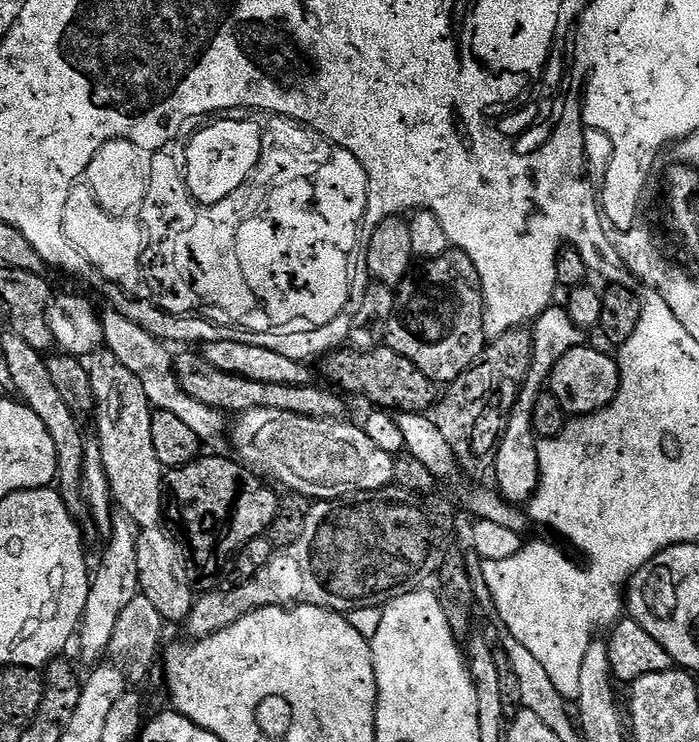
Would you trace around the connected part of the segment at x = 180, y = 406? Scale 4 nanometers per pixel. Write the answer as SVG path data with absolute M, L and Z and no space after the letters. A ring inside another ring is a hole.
M115 310L103 313L100 316L100 325L104 331L107 351L112 352L114 358L118 358L122 366L126 366L126 370L131 370L138 382L142 382L142 390L146 390L146 398L152 403L155 411L176 415L182 422L186 422L186 426L190 426L190 430L194 430L194 434L198 434L202 442L216 440L223 432L225 435L225 413L198 402L198 398L190 398L190 394L182 390L180 379L176 377L176 362L174 352L171 352L173 349L165 341L154 338L154 334L142 330L138 322L130 322L130 318Z

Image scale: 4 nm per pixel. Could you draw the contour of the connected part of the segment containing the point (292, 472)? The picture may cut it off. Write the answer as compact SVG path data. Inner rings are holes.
M255 408L239 413L236 425L231 425L232 444L237 448L239 459L255 466L261 473L269 472L276 480L300 496L309 496L309 501L338 500L341 496L354 496L358 492L379 493L396 478L396 460L393 453L374 446L364 433L363 427L344 424L340 420L316 420L313 416L290 414L286 410Z

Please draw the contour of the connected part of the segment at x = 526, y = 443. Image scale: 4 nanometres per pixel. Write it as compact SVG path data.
M549 306L546 311L536 317L531 325L532 369L524 380L524 387L520 389L520 396L510 414L504 437L500 440L500 449L496 455L495 487L500 495L505 496L510 503L521 506L527 505L531 501L536 488L540 485L540 449L538 436L532 433L532 411L536 408L536 399L539 398L543 388L545 391L554 366L558 366L558 361L565 354L570 354L570 350L581 347L585 343L585 329L579 328L570 318L567 307L556 307Z

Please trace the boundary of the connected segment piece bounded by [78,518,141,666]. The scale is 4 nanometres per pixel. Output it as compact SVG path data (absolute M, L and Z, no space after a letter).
M117 519L110 533L111 540L104 554L104 561L100 564L100 573L91 577L86 610L78 629L78 644L80 640L80 648L84 651L84 660L88 666L95 665L107 653L114 638L114 628L122 618L122 610L126 610L126 606L130 606L130 602L141 595L137 535L138 529L131 520Z

